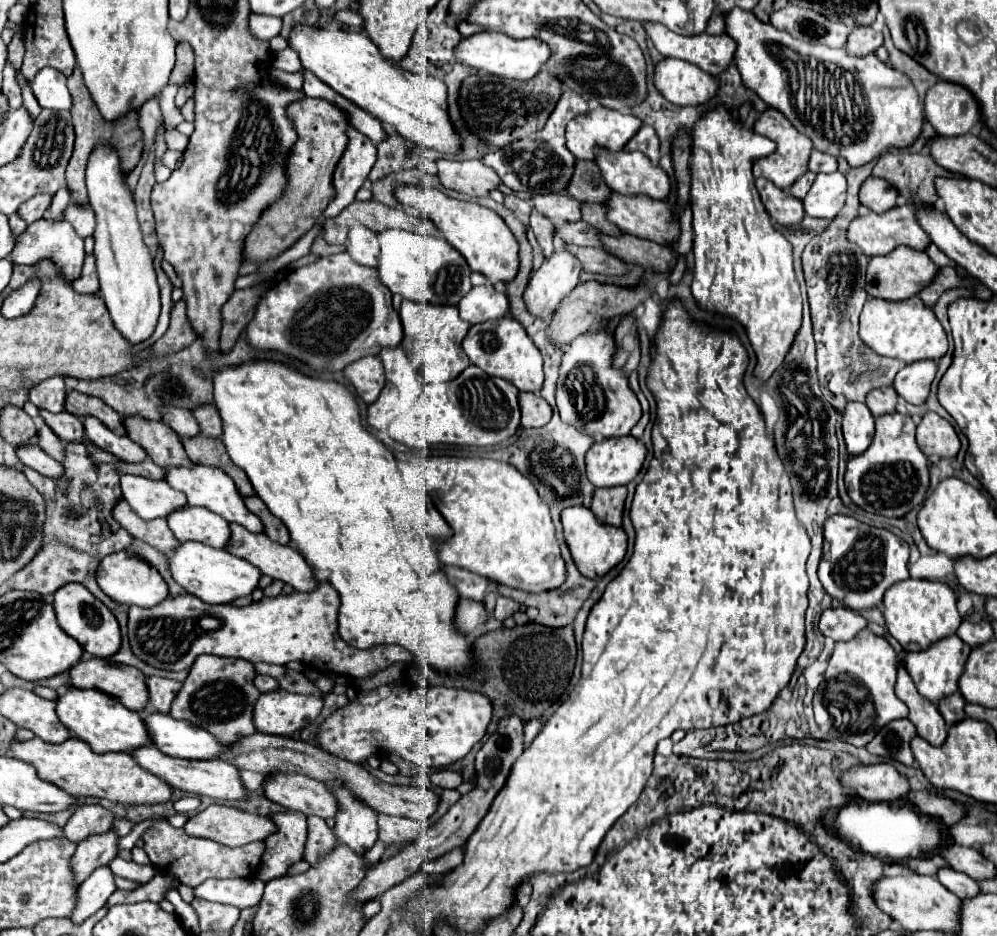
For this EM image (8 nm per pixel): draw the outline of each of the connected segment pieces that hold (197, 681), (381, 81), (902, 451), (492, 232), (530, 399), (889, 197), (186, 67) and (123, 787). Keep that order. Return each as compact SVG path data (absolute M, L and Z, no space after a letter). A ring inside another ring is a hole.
M199 656L195 660L193 668L189 670L189 676L183 682L183 688L175 696L169 714L177 720L187 720L191 724L197 724L199 728L205 728L209 734L217 736L217 740L221 744L231 744L231 742L255 732L253 706L255 706L257 698L261 696L261 692L253 684L255 676L257 676L257 672L253 672L253 664L249 664L247 660L221 660L221 656Z
M297 24L291 28L287 42L289 48L299 54L303 70L313 72L337 94L377 116L403 138L423 148L435 148L437 152L455 154L459 150L461 140L447 116L447 88L441 80L429 74L417 76L397 68L393 62L389 64L389 60L379 54L377 46L365 38L363 32L357 34L335 26L321 28L317 24Z
M895 412L895 414L879 416L875 420L875 438L873 438L871 446L863 454L853 456L847 462L845 486L847 486L849 498L859 508L863 508L863 510L867 510L871 514L885 516L885 518L903 518L907 512L911 512L913 508L923 504L925 492L929 488L929 460L921 452L921 448L917 448L917 442L915 442L915 422L911 420L911 416L903 416L903 414Z
M399 184L395 188L395 198L403 206L415 206L417 214L435 222L439 234L461 252L461 256L467 260L469 268L475 272L485 274L491 284L497 282L509 282L517 270L519 270L519 244L511 230L505 226L505 222L489 208L451 198L435 188L415 186L415 184Z
M521 392L519 394L519 406L521 406L521 424L525 428L541 428L551 420L551 406L549 402L539 394Z
M869 176L859 190L861 204L871 212L887 212L889 208L897 206L897 196L897 188L893 188L887 180L875 176Z
M177 44L177 62L171 72L169 84L185 86L193 78L193 50L189 44Z
M13 738L9 754L21 762L33 764L33 768L37 768L37 776L59 786L71 796L107 798L111 802L121 802L121 804L161 804L167 802L171 796L169 784L165 784L161 778L153 776L151 772L139 768L137 762L131 758L131 754L123 752L97 754L89 748L89 744L77 738L69 738L61 744L41 742L39 738L25 742Z

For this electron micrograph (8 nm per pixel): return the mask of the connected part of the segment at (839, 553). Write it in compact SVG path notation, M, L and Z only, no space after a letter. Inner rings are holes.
M831 516L825 522L823 560L819 580L825 592L851 610L867 610L881 604L883 594L895 582L907 580L909 546L885 528L873 528L849 516Z

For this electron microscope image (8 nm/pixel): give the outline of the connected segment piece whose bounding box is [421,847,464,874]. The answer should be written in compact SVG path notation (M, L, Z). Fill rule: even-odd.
M459 847L447 853L437 860L429 860L421 866L423 872L427 874L448 873L463 862L464 847Z

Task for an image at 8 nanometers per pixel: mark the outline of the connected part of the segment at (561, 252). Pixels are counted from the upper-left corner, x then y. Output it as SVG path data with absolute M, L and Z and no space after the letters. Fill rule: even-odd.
M557 246L555 254L543 262L525 288L523 300L527 310L533 312L535 318L549 322L557 304L561 304L561 300L579 284L579 274L581 264L565 250L565 246Z

